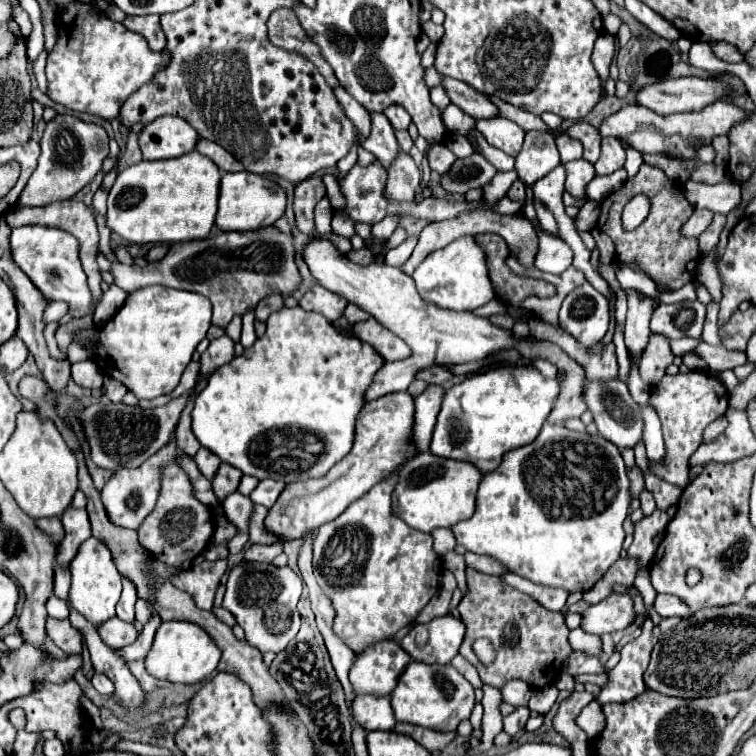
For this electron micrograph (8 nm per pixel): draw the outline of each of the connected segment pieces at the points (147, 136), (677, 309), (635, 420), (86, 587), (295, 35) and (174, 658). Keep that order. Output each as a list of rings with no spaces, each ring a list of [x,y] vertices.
[[[163,115],[151,121],[139,135],[143,159],[171,159],[195,149],[197,131],[181,117]]]
[[[683,301],[679,305],[665,305],[653,311],[651,333],[663,335],[667,339],[691,337],[701,339],[705,321],[705,305],[699,301]]]
[[[587,381],[585,403],[595,417],[599,435],[603,435],[605,439],[615,443],[619,449],[633,449],[637,443],[643,441],[643,417],[641,417],[639,405],[633,401],[625,383],[617,381],[617,383],[607,383],[605,387],[601,387],[601,383]]]
[[[93,537],[81,543],[77,555],[69,563],[69,571],[71,571],[71,591],[69,591],[71,607],[77,609],[93,625],[99,625],[115,617],[115,605],[121,595],[121,575],[117,575],[117,569],[113,567],[113,557],[109,555],[105,543],[97,543],[97,539]]]
[[[293,9],[275,11],[269,17],[267,25],[269,25],[269,39],[271,39],[273,45],[279,45],[279,47],[289,49],[289,51],[295,49],[297,53],[305,55],[309,61],[313,61],[313,65],[321,71],[321,75],[327,79],[327,83],[331,87],[339,85],[337,77],[333,75],[331,65],[323,59],[319,47],[309,39],[309,35],[301,27],[301,23],[299,23],[299,19],[297,19]]]
[[[163,621],[155,633],[155,641],[145,659],[145,667],[157,679],[187,685],[187,683],[197,683],[207,675],[211,675],[217,669],[219,659],[221,659],[221,649],[213,643],[213,639],[203,627],[189,621]]]

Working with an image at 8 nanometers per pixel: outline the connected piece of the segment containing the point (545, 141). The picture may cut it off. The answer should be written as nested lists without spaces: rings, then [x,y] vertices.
[[[527,131],[521,153],[515,159],[515,171],[519,179],[533,187],[549,171],[559,165],[559,151],[555,147],[555,137],[547,131]]]

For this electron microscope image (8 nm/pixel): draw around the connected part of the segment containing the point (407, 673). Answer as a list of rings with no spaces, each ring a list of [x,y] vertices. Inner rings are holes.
[[[409,663],[403,671],[395,691],[391,693],[391,707],[397,721],[421,725],[437,731],[455,731],[457,725],[467,719],[475,705],[473,685],[453,667],[453,665],[425,665],[425,663]]]

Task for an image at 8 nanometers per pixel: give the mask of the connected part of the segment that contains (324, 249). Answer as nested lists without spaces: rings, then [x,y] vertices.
[[[325,237],[309,241],[305,249],[305,263],[309,265],[319,285],[345,297],[349,303],[357,303],[361,309],[369,311],[381,325],[399,335],[413,351],[409,359],[397,363],[385,363],[377,371],[373,383],[367,387],[363,395],[365,401],[373,401],[389,393],[407,391],[409,383],[415,379],[415,373],[423,367],[477,361],[493,351],[513,349],[519,343],[519,339],[515,339],[511,331],[491,325],[489,319],[485,317],[475,317],[469,311],[441,309],[429,301],[423,301],[421,295],[417,293],[415,281],[405,273],[401,273],[397,267],[389,267],[385,263],[371,263],[367,267],[361,267],[351,263]]]

